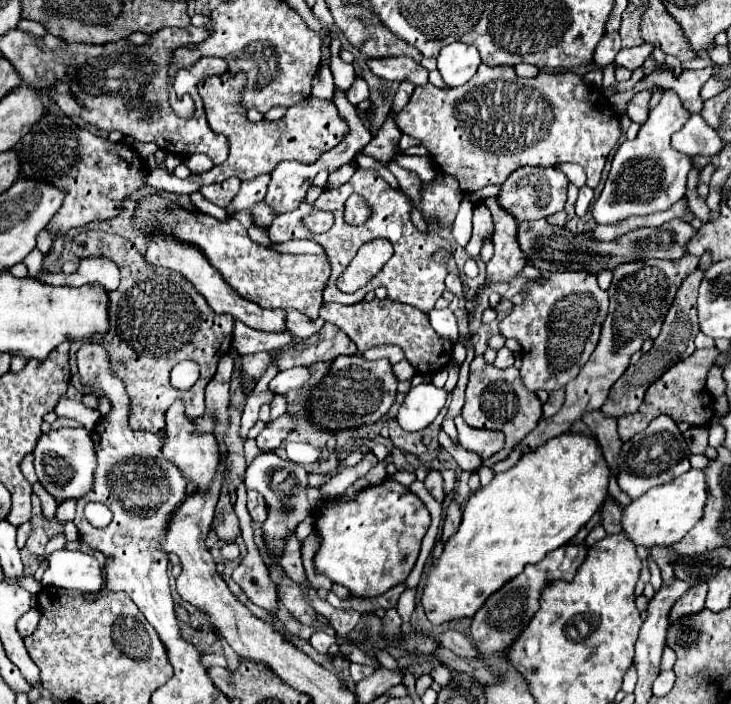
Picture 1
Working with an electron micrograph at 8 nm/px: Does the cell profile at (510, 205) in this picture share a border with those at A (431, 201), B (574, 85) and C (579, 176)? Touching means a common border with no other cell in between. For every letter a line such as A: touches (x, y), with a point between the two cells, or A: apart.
A: apart
B: touches (529, 166)
C: touches (564, 173)

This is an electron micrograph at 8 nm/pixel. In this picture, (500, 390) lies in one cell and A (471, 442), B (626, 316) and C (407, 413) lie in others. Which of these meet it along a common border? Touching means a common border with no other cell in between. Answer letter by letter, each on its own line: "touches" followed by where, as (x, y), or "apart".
A: touches (504, 438)
B: touches (529, 431)
C: apart

